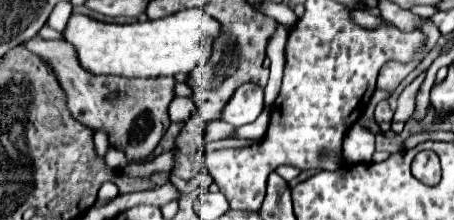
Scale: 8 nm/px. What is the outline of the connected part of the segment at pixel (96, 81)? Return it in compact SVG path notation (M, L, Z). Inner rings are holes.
M35 36L25 46L27 50L39 54L53 66L59 78L59 84L67 94L67 106L75 120L79 120L81 124L93 130L107 130L109 142L125 150L129 156L129 162L137 160L137 156L145 158L147 154L151 154L151 150L155 150L155 124L169 122L167 108L171 100L175 98L175 78L129 80L129 78L119 78L119 76L97 76L83 70L83 66L79 66L75 48L67 44L65 40L43 40ZM115 90L121 90L127 96L109 104L107 94Z

